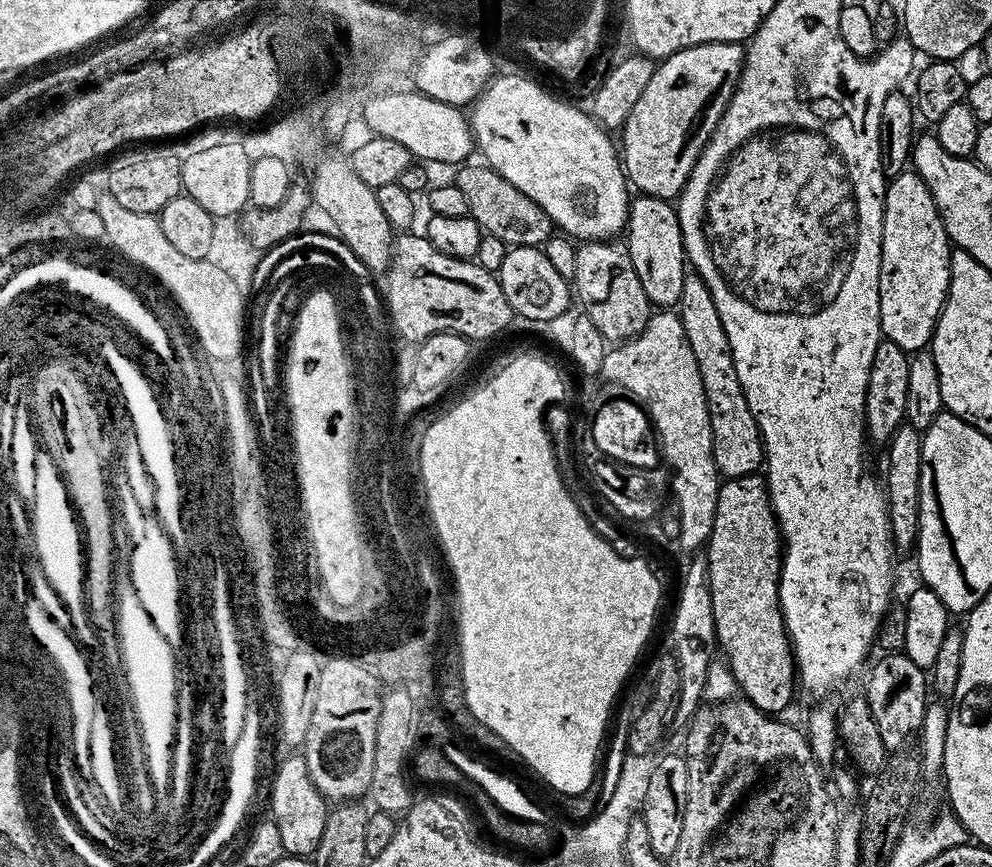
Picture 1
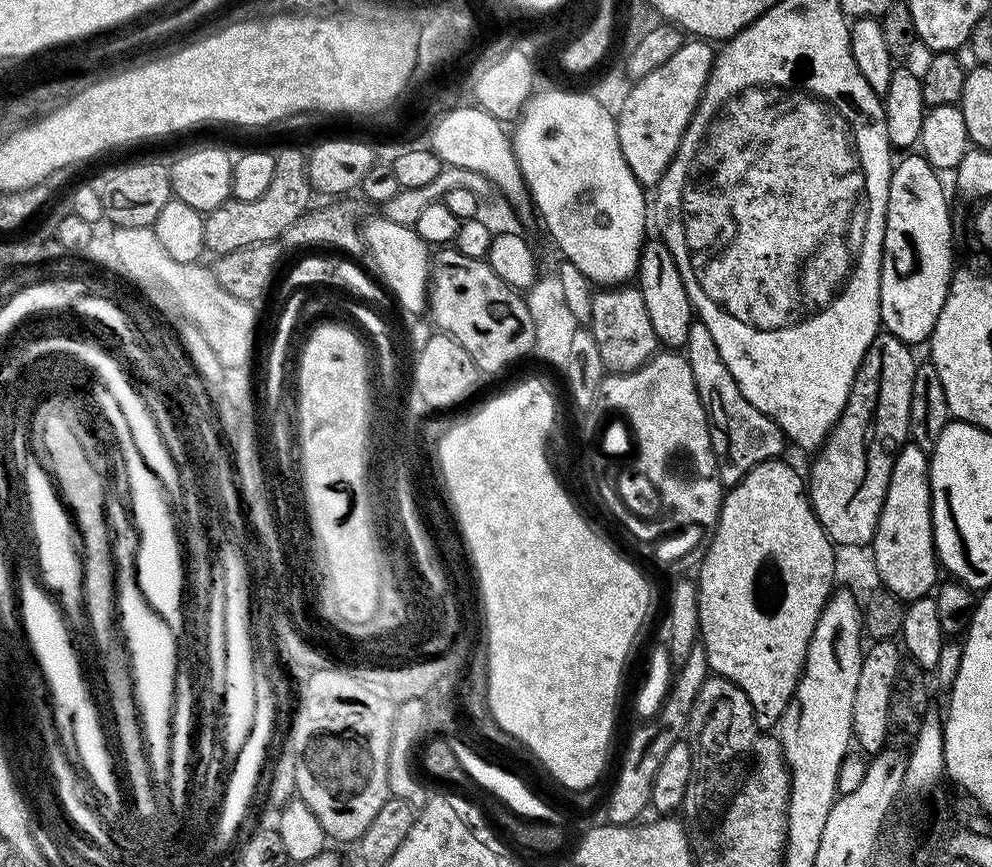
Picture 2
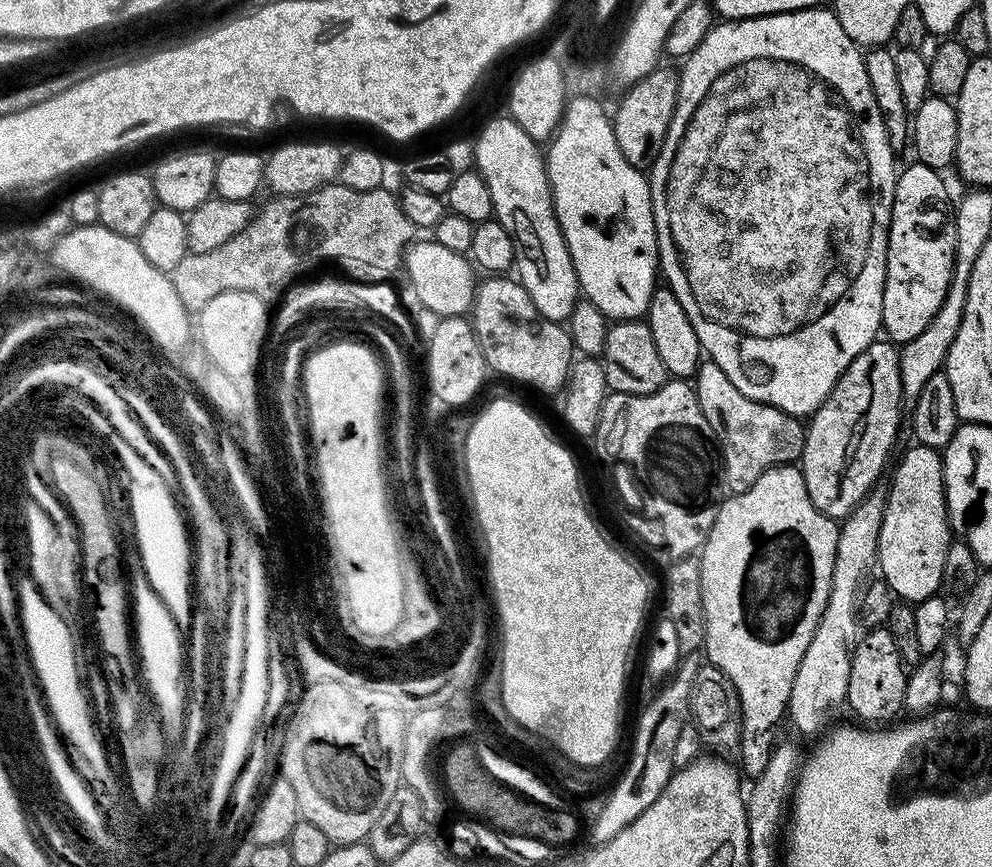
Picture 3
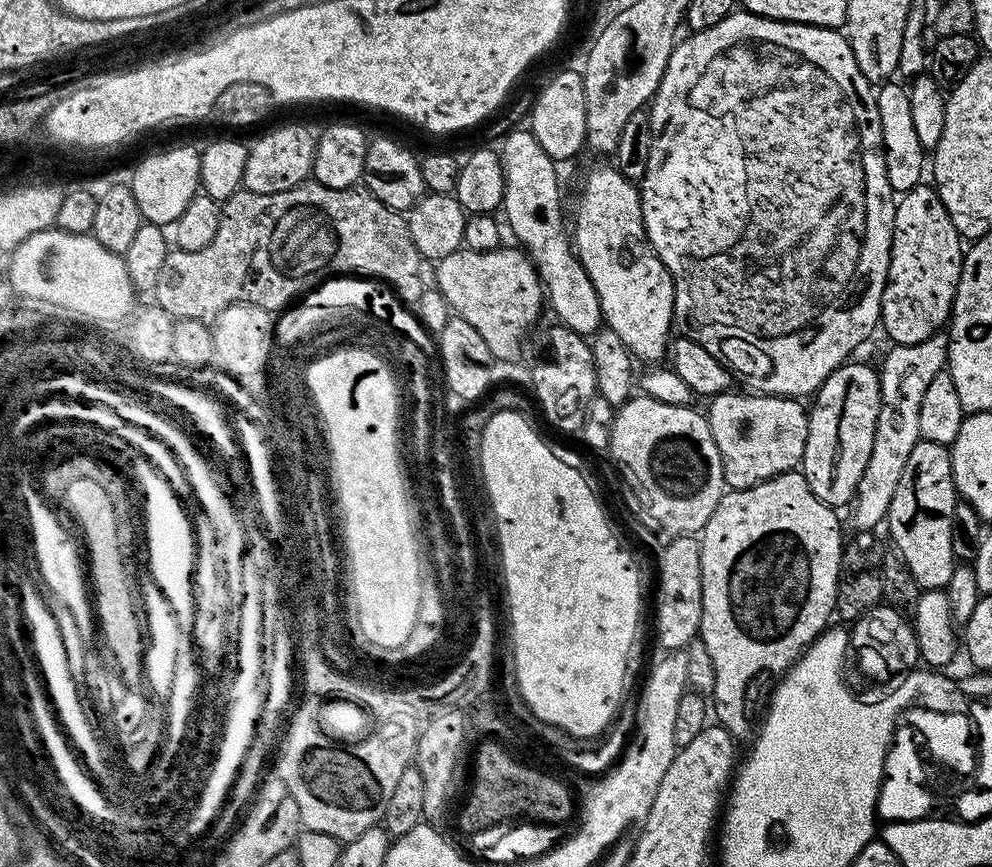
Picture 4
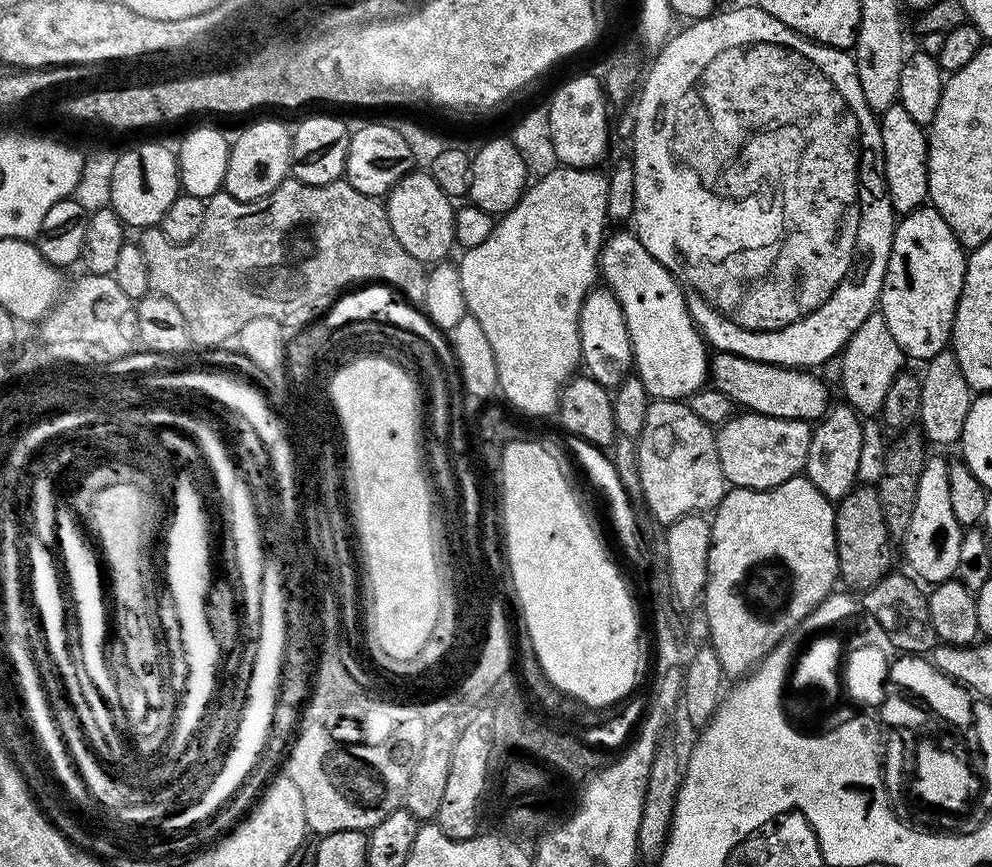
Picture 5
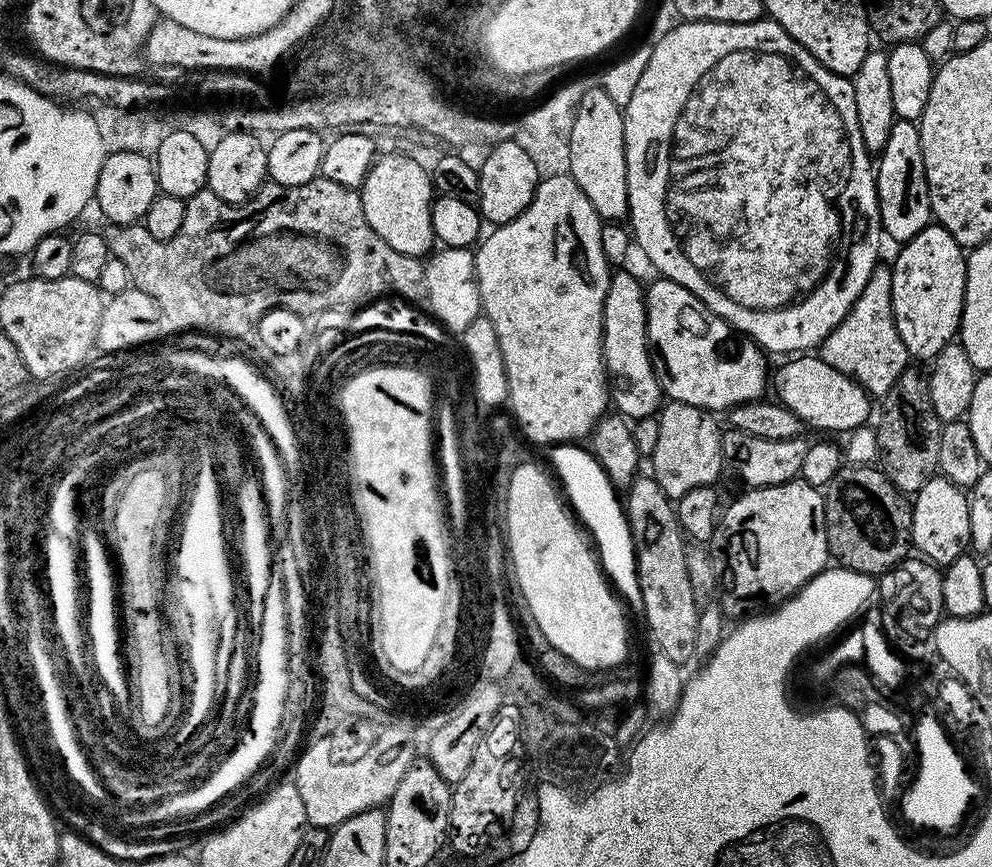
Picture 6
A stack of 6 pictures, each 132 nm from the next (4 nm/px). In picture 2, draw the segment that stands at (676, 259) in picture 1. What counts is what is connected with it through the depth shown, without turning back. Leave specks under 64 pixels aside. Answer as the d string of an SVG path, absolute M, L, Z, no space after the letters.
M652 239L645 243L640 252L638 287L642 294L642 302L646 302L646 311L650 314L657 341L665 349L680 350L688 341L690 326L694 322L694 309L686 294L682 274L678 274L678 262L674 262L674 254L670 254L671 246L671 243Z

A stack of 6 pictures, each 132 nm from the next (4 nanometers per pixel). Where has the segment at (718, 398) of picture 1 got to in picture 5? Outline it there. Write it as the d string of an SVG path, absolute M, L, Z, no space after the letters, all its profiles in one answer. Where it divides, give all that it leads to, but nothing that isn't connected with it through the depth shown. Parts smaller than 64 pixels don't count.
M747 410L715 429L718 462L732 488L766 490L801 475L810 454L813 425L807 420L770 418Z

